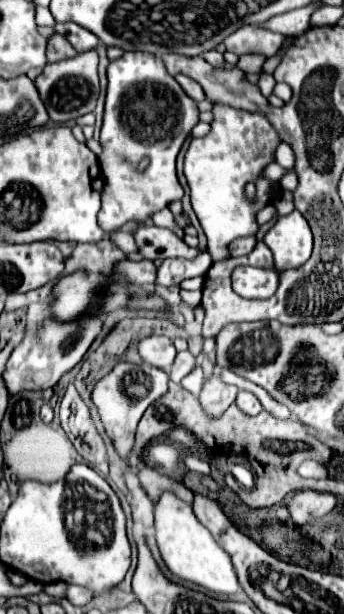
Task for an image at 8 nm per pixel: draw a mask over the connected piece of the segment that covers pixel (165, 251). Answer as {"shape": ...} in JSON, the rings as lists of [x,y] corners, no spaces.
{"shape":[[[140,225],[134,237],[138,243],[138,251],[150,261],[168,259],[168,257],[194,259],[196,255],[200,255],[198,247],[188,247],[172,231],[156,227],[156,225]]]}

